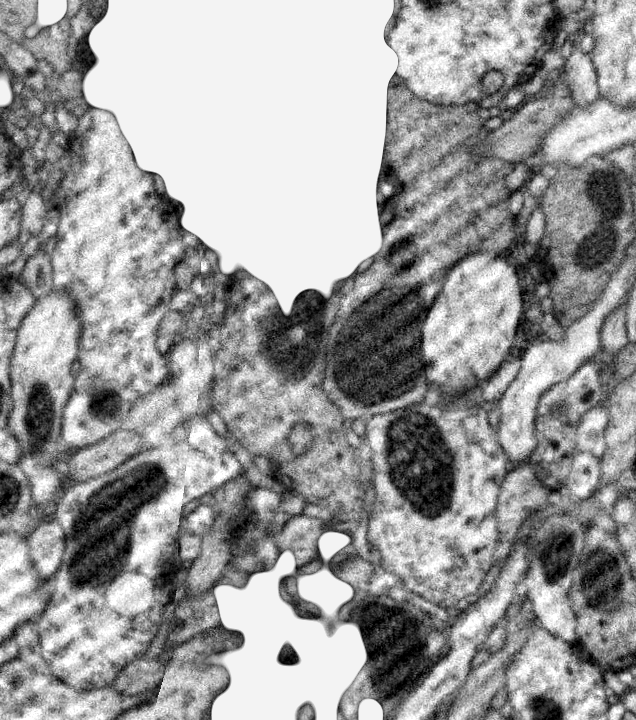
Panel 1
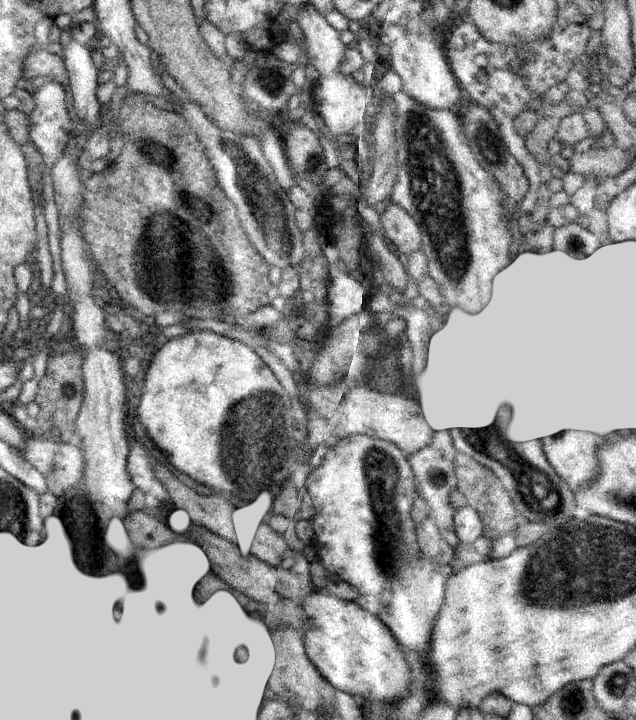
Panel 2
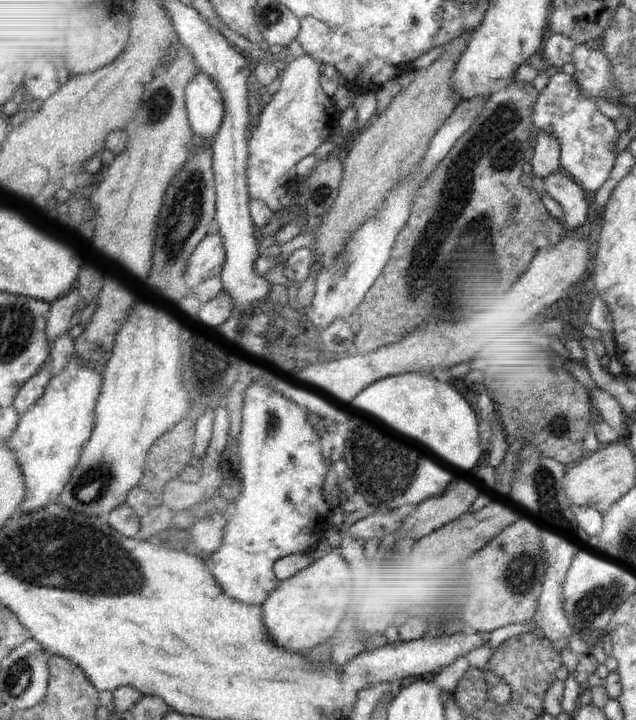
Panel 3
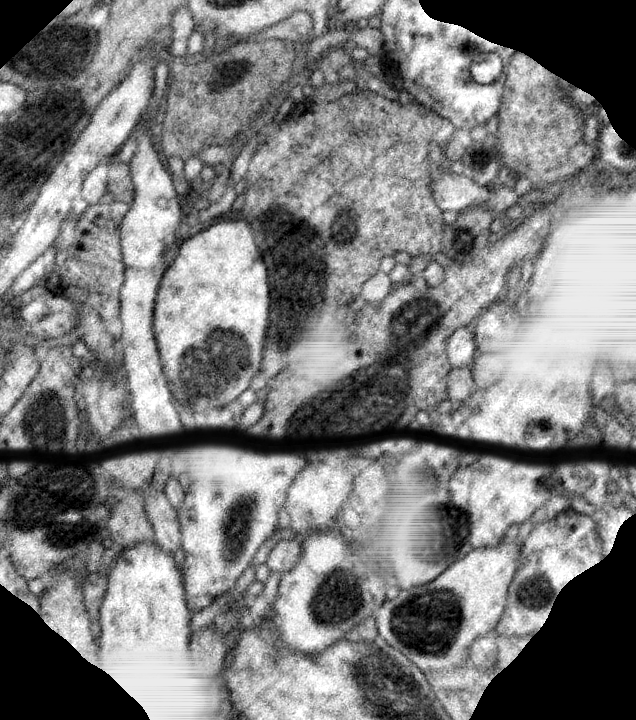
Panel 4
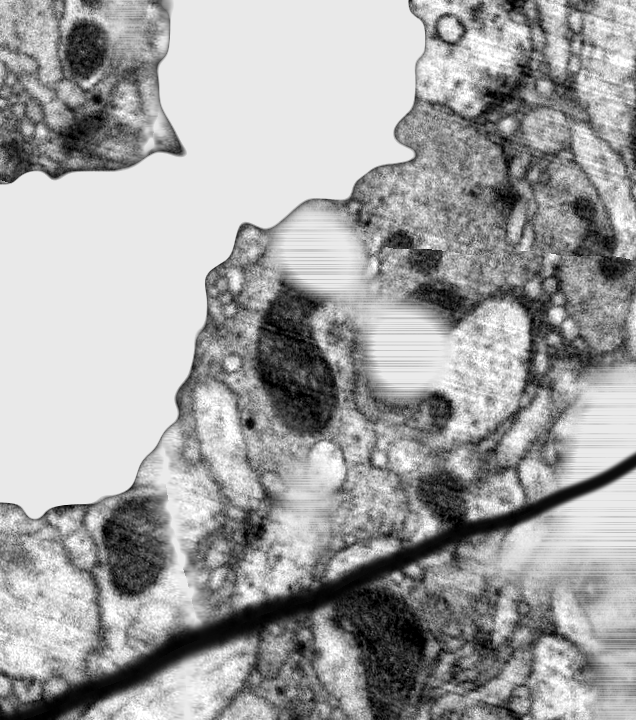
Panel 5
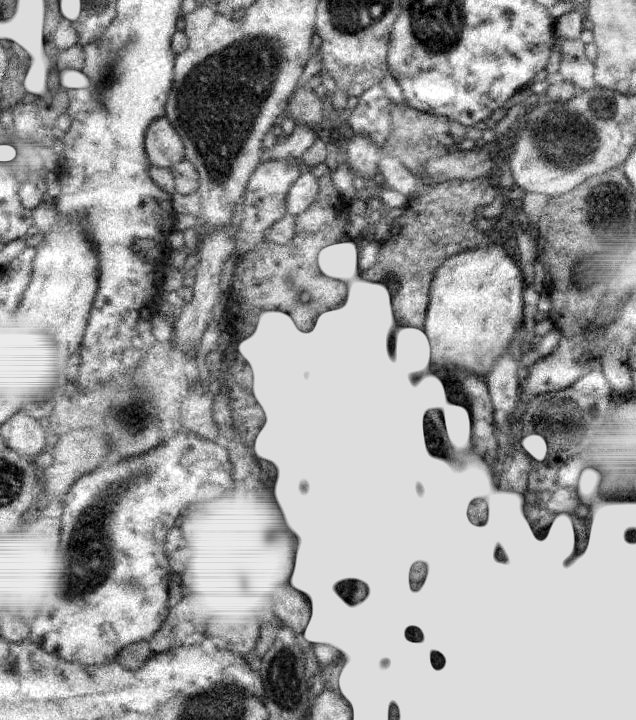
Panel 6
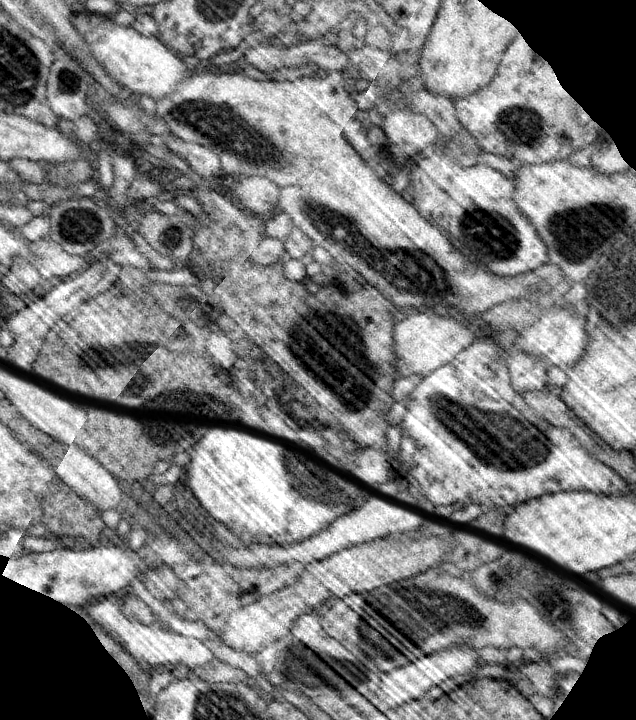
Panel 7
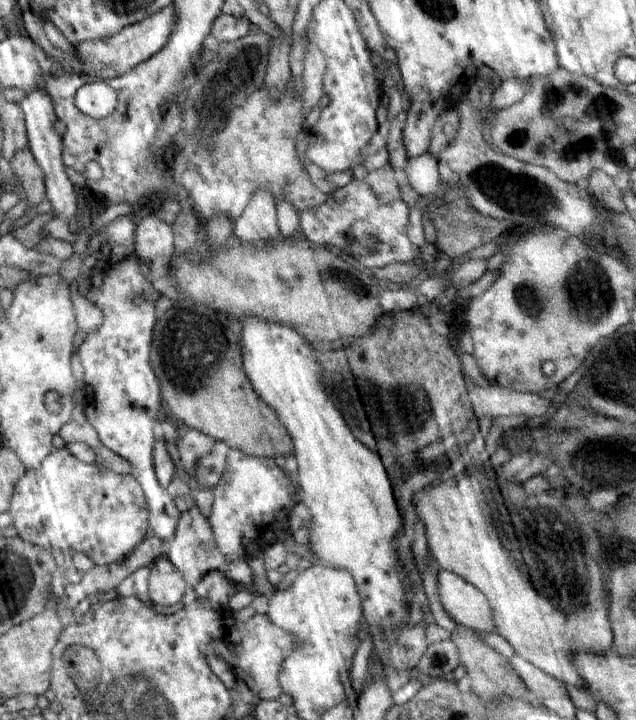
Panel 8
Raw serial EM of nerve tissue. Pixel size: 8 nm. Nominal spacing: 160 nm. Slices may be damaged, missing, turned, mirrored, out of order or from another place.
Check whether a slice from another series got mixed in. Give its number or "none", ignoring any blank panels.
8

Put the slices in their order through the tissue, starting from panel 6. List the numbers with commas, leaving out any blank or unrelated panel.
6, 1, 5, 4, 7, 2, 3

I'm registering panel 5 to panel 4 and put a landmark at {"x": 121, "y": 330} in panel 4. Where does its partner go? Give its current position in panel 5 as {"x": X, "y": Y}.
{"x": 508, "y": 483}

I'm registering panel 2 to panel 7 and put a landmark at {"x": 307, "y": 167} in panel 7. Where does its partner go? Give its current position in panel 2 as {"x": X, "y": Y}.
{"x": 451, "y": 237}

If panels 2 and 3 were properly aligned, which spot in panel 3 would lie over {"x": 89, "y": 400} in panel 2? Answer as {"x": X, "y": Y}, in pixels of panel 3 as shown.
{"x": 538, "y": 427}

